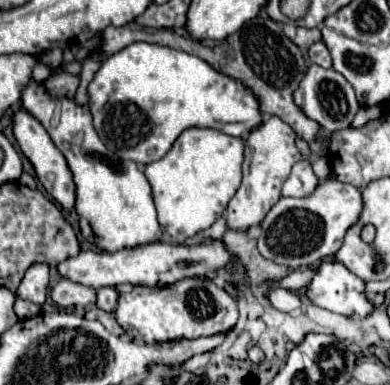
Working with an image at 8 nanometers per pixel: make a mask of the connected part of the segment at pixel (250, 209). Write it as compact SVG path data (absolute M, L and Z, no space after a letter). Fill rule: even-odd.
M270 116L250 132L244 154L242 184L226 208L228 228L234 230L248 230L250 226L258 226L264 220L268 210L276 204L276 200L280 200L282 184L290 176L292 166L300 160L308 160L310 146L286 122L282 122L278 116Z

